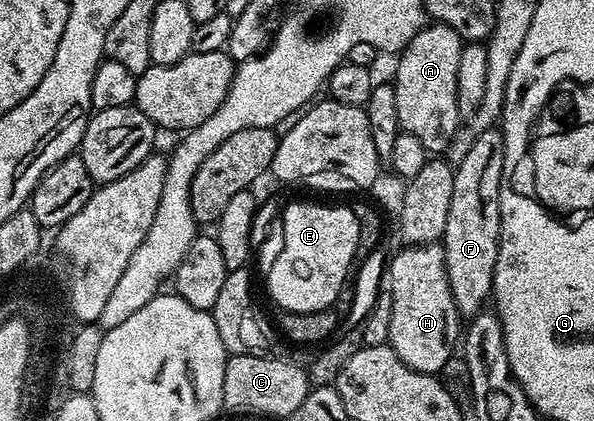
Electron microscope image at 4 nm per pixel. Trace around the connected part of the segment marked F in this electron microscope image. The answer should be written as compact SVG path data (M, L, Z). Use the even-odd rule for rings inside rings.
M500 128L483 130L473 137L470 152L455 163L454 196L450 200L450 212L446 212L446 228L442 245L446 260L446 276L450 280L450 292L458 312L468 320L481 313L489 305L494 280L494 264L498 260L500 243L500 189L502 188L502 164L504 163L504 131Z

